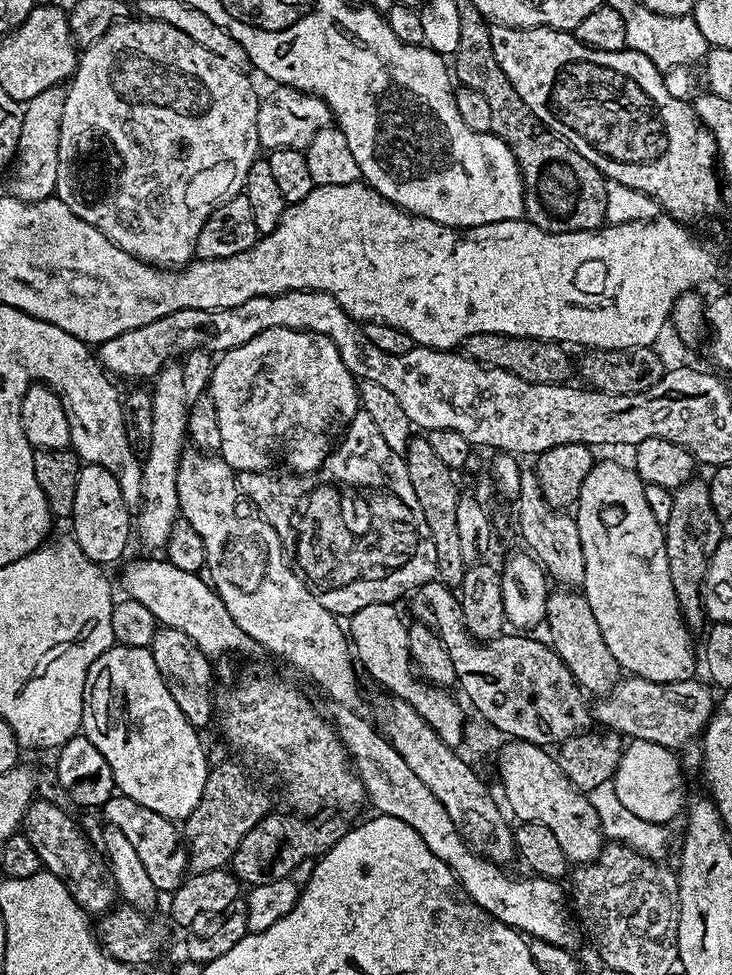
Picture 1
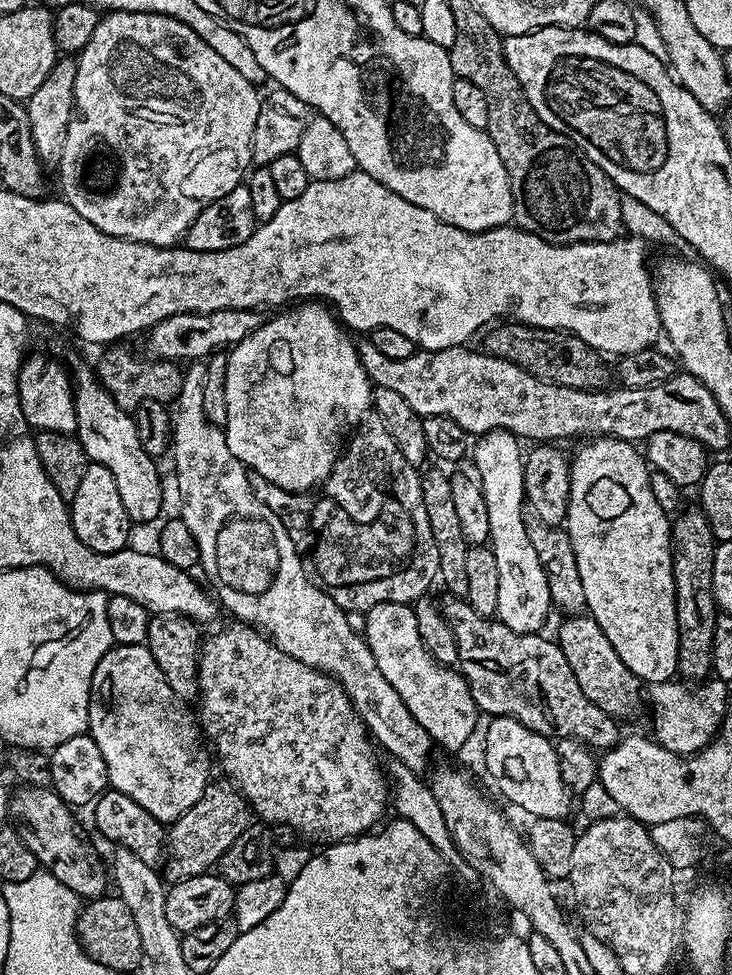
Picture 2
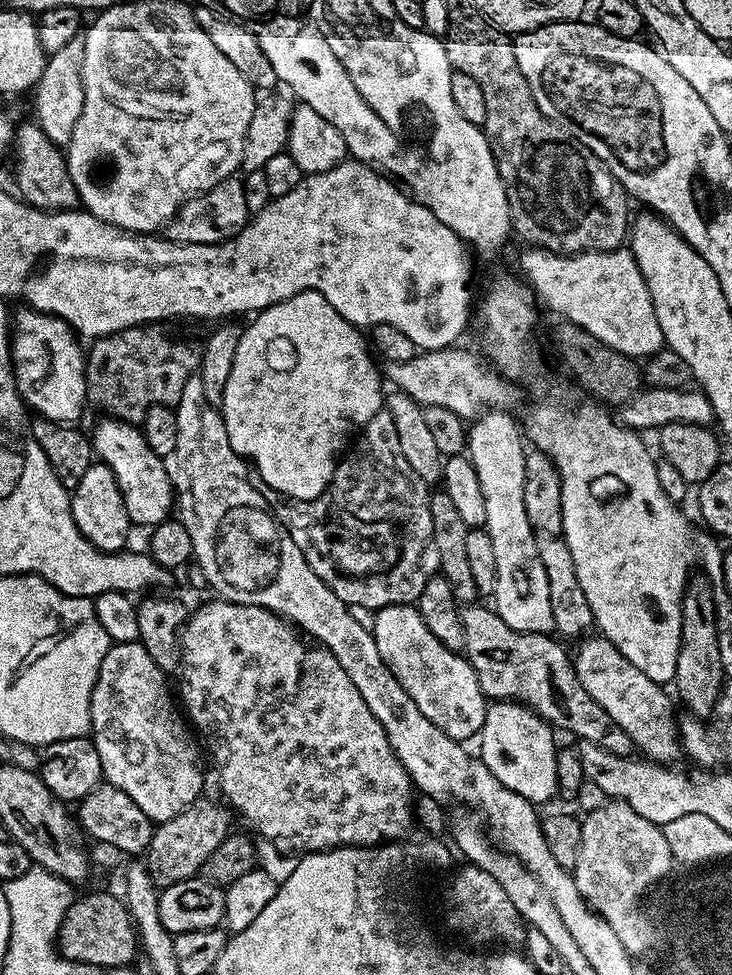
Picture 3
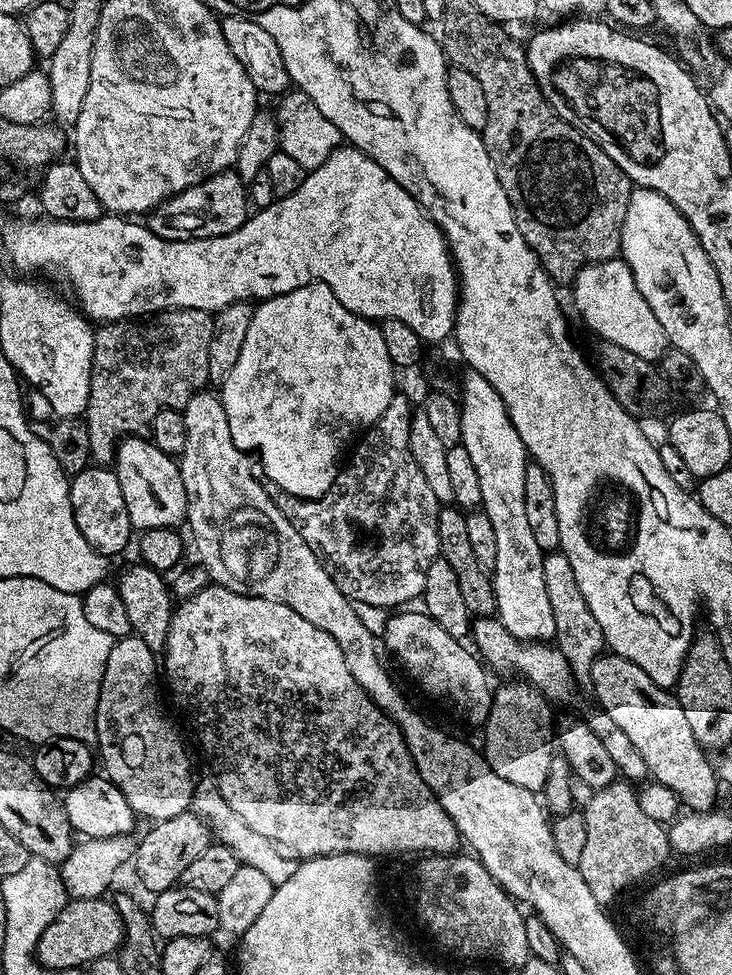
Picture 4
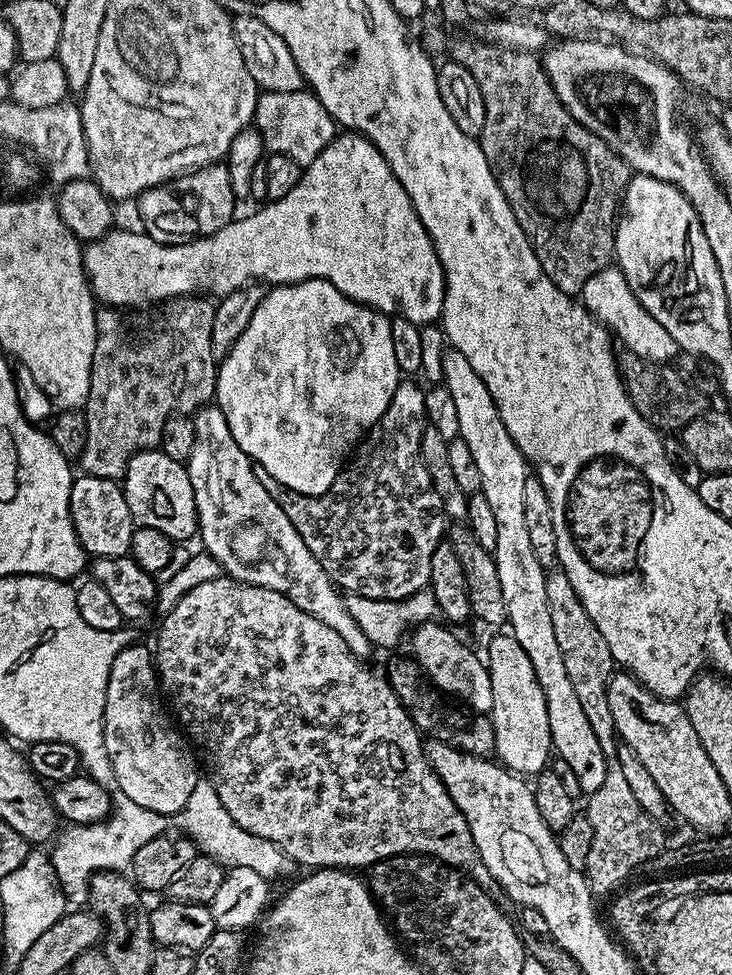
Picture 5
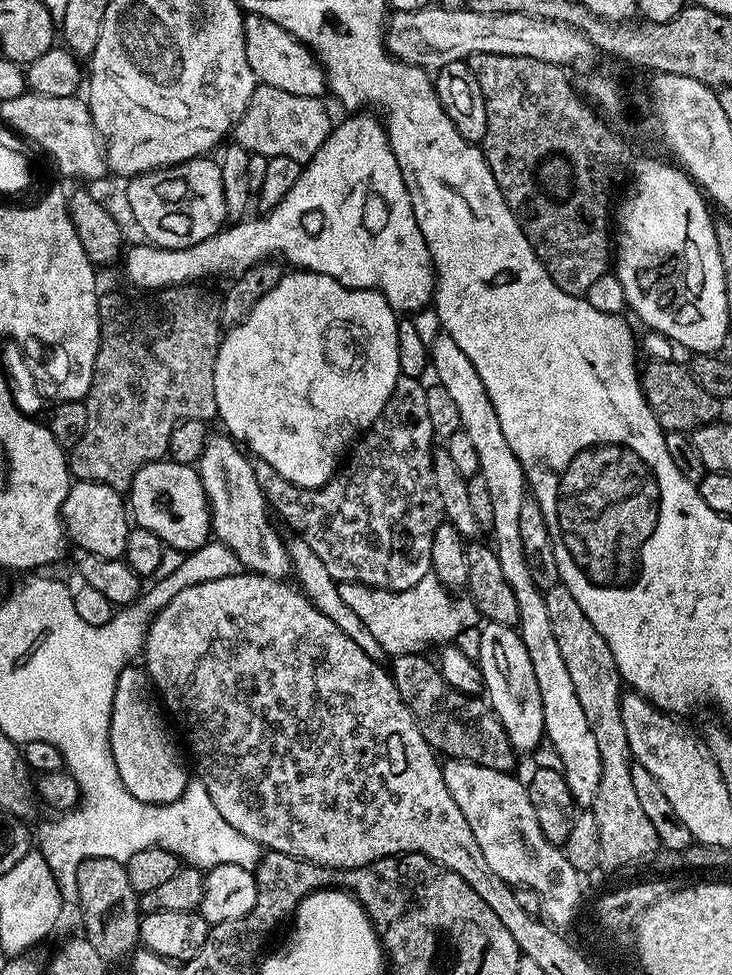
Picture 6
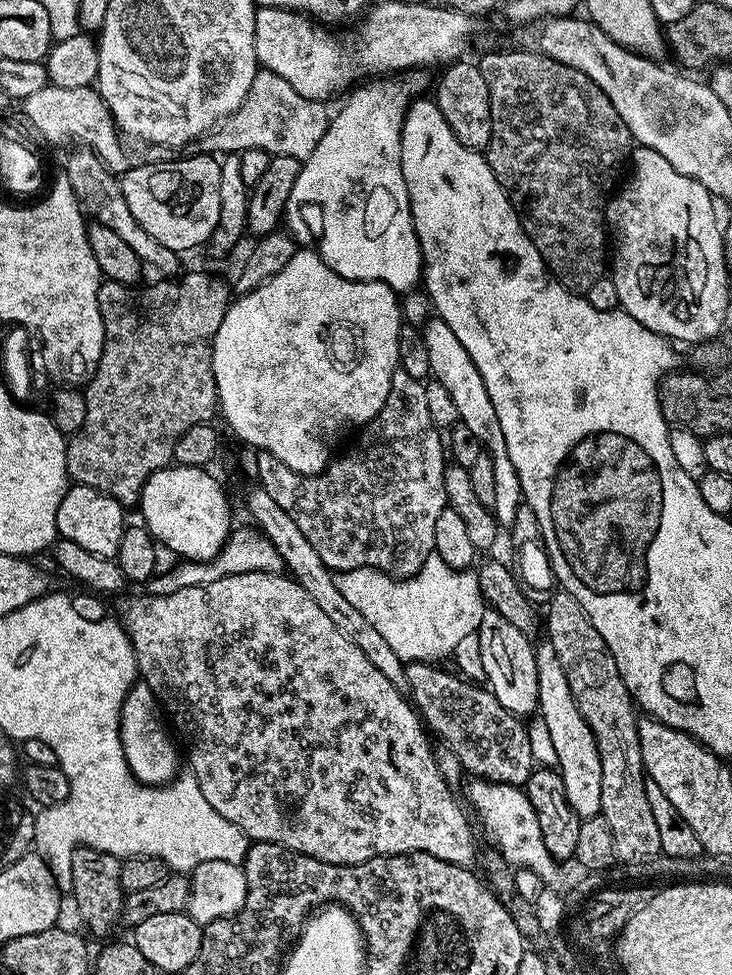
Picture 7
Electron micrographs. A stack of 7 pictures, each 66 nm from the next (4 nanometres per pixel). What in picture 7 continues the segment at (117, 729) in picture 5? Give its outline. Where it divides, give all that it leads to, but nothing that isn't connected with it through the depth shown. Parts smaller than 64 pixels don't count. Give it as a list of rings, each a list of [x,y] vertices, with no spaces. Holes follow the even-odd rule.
[[[137,681],[129,690],[120,711],[122,750],[135,780],[149,786],[168,786],[176,779],[181,771],[182,756],[181,753],[180,756],[176,753],[176,744],[171,735],[173,736],[173,733],[166,723],[166,713],[156,695],[147,683]]]

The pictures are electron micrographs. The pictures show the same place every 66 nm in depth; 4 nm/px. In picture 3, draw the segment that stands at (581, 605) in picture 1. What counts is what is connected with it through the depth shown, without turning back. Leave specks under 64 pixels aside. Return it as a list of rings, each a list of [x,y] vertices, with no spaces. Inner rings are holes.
[[[592,634],[581,639],[580,644],[574,648],[574,663],[578,682],[582,682],[582,690],[630,734],[633,745],[640,748],[645,757],[654,760],[658,764],[672,766],[676,759],[682,756],[680,744],[680,729],[678,727],[678,715],[672,709],[673,697],[667,696],[665,685],[654,682],[634,666],[613,646],[602,634]]]

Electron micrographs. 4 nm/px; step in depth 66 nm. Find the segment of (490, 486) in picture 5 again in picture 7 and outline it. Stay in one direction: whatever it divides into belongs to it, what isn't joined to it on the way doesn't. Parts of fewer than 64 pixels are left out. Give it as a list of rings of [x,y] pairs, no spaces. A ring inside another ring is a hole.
[[[439,318],[429,319],[423,329],[426,350],[430,354],[431,379],[442,382],[446,390],[458,405],[460,423],[465,424],[473,434],[478,434],[483,451],[492,457],[494,462],[494,506],[492,511],[497,525],[511,526],[514,514],[520,509],[522,493],[518,482],[518,470],[514,470],[514,462],[510,462],[510,454],[506,454],[506,438],[502,438],[502,425],[498,422],[498,413],[494,411],[494,402],[490,402],[490,390],[486,390],[486,382],[482,382],[482,374],[478,374],[478,366],[474,366],[474,358],[466,354],[466,346]],[[541,642],[535,645],[535,649],[540,703],[538,715],[546,720],[547,729],[550,730],[551,741],[554,742],[555,753],[558,754],[558,770],[562,774],[562,782],[566,782],[566,798],[581,818],[597,815],[600,799],[600,755],[596,749],[596,739],[590,726],[586,726],[586,718],[582,718],[578,710],[578,702],[574,702],[574,694],[570,694],[570,682],[566,682],[562,662],[558,662],[554,646]]]

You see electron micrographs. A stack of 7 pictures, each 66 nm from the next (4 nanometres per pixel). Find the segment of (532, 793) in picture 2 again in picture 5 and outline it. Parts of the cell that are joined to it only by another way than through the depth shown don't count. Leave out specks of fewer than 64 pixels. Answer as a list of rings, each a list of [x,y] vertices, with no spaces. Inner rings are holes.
[[[510,634],[496,636],[489,642],[486,663],[493,686],[490,719],[494,726],[495,759],[509,772],[515,772],[525,778],[535,777],[549,767],[554,749],[550,738],[550,714],[546,714],[546,694],[542,694],[542,686],[538,686],[534,666],[530,658],[526,658],[526,650],[522,650],[522,646],[518,646],[518,642]]]

